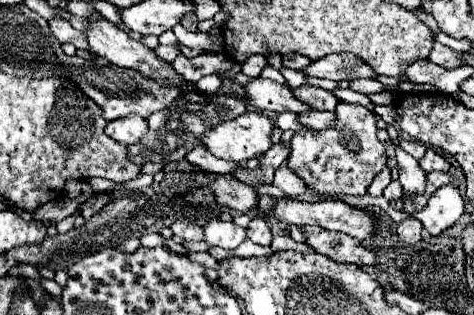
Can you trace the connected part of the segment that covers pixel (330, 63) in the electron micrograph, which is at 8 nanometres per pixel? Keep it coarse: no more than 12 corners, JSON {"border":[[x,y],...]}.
{"border":[[332,53],[304,69],[334,81],[378,77],[352,53]]}

